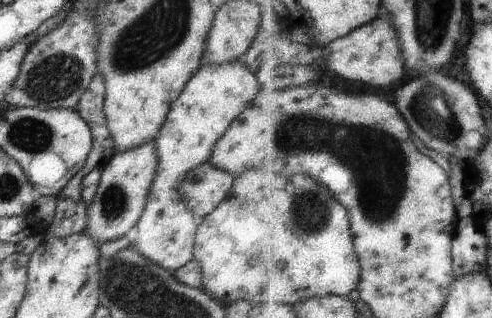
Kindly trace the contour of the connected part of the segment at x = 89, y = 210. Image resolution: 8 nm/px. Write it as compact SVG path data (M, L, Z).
M153 141L117 152L103 169L92 205L86 208L86 231L99 245L132 234L149 197L157 173L158 155Z

